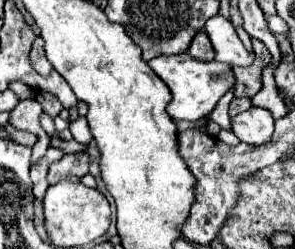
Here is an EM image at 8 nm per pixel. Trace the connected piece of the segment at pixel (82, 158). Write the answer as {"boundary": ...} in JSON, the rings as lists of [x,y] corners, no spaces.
{"boundary":[[[74,153],[74,155],[66,155],[60,161],[52,163],[48,169],[48,185],[54,185],[62,179],[68,181],[80,181],[82,175],[88,173],[88,153]]]}

